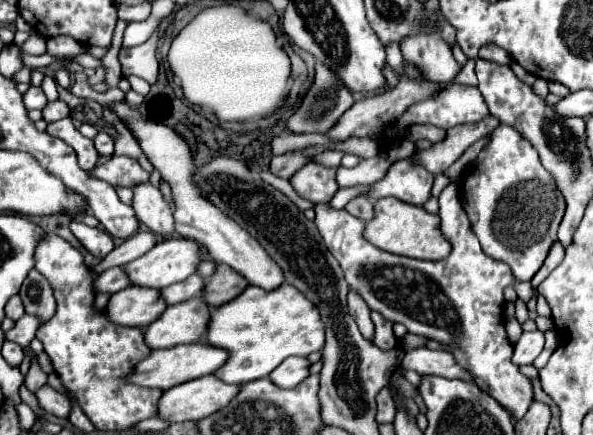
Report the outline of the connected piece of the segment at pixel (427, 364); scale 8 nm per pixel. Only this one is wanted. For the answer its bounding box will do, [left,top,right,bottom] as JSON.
[401,347,473,381]

